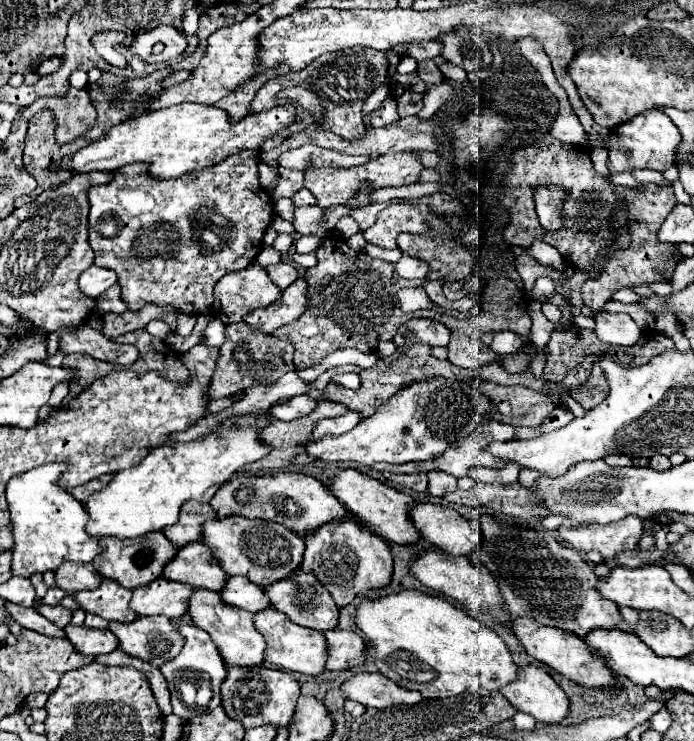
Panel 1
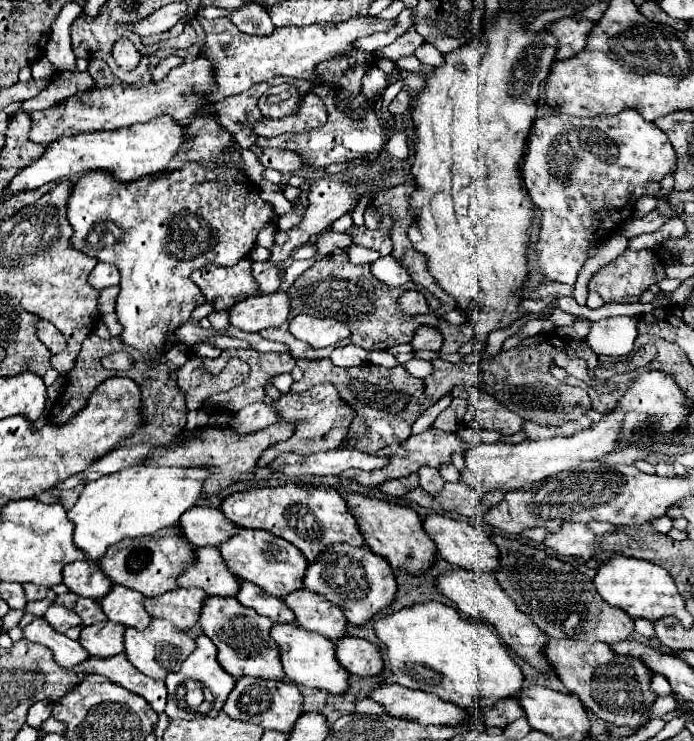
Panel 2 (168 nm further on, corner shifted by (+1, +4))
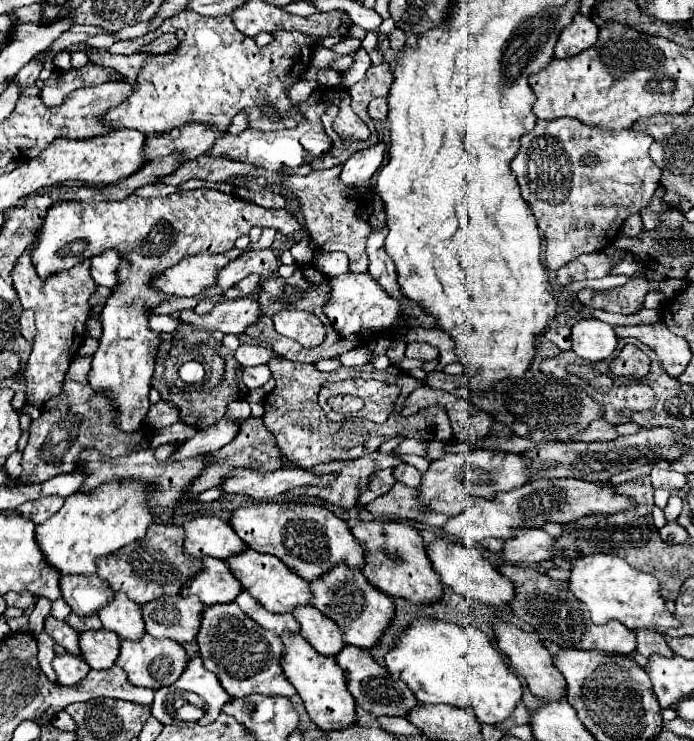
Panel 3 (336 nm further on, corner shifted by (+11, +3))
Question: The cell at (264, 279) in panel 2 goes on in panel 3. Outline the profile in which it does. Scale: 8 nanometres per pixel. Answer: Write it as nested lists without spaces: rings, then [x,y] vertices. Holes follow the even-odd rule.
[[[251,274],[251,276],[243,278],[237,286],[233,286],[233,288],[225,290],[225,292],[223,292],[223,296],[225,296],[227,300],[235,300],[235,298],[251,296],[251,294],[255,294],[255,292],[257,292],[257,288],[259,288],[259,280],[261,280],[261,278],[257,278],[255,274]]]

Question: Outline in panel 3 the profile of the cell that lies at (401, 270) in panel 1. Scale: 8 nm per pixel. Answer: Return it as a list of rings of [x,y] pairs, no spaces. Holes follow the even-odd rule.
[[[369,272],[339,274],[329,280],[329,286],[331,286],[331,292],[329,292],[329,300],[323,306],[323,312],[341,338],[359,334],[361,330],[387,330],[399,318],[397,300],[389,298],[381,290],[381,286],[377,286],[377,282],[373,282],[373,278],[369,278]]]

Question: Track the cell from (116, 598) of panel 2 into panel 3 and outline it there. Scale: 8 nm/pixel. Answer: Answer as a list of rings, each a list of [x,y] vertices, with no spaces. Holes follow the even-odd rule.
[[[117,592],[117,598],[109,606],[105,606],[105,610],[101,610],[99,618],[103,622],[103,628],[113,630],[115,634],[119,634],[119,638],[139,642],[145,634],[141,606],[131,602],[127,594]]]

